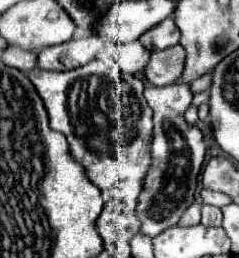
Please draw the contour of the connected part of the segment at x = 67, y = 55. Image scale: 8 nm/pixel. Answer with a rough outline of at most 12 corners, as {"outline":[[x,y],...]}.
{"outline":[[93,39],[45,47],[39,67],[69,71],[89,63]]}

